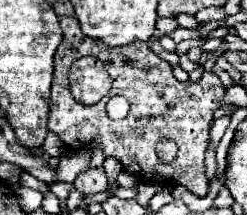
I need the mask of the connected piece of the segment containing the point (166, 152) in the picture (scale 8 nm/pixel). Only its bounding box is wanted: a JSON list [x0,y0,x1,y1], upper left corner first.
[157,139,177,163]

